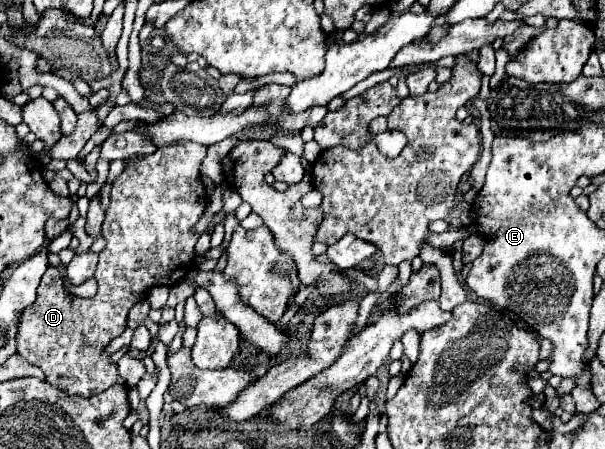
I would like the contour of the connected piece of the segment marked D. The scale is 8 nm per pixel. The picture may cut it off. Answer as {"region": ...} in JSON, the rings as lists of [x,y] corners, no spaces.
{"region":[[[186,142],[186,144],[174,144],[174,146],[164,146],[164,150],[156,150],[154,154],[148,154],[148,156],[134,156],[134,158],[128,158],[124,160],[126,166],[122,170],[122,174],[112,182],[112,192],[110,192],[110,208],[106,210],[106,216],[104,216],[104,224],[102,224],[102,236],[106,240],[106,248],[100,252],[100,260],[98,260],[98,268],[96,268],[96,280],[98,280],[98,294],[90,300],[68,300],[66,294],[64,294],[64,288],[62,288],[62,282],[60,282],[60,274],[58,274],[58,268],[48,268],[44,272],[44,278],[40,280],[40,286],[38,286],[38,296],[36,296],[36,302],[32,306],[28,306],[28,310],[24,310],[22,318],[20,318],[20,326],[18,326],[18,354],[22,358],[26,358],[28,362],[32,362],[34,366],[38,366],[44,374],[46,374],[46,380],[62,390],[66,390],[68,394],[78,394],[78,396],[92,396],[92,394],[100,394],[102,390],[106,390],[108,386],[112,384],[122,384],[124,380],[116,374],[116,366],[108,362],[108,358],[102,358],[100,352],[104,346],[108,346],[108,342],[116,336],[120,336],[124,330],[126,330],[126,316],[128,316],[128,310],[140,302],[146,294],[146,290],[150,290],[152,286],[174,286],[178,284],[180,280],[186,278],[186,274],[192,270],[194,262],[196,262],[196,254],[194,254],[194,244],[196,244],[196,236],[190,232],[190,228],[200,220],[200,216],[204,214],[204,208],[208,204],[208,194],[206,194],[206,188],[202,186],[200,182],[200,164],[206,156],[206,146],[200,146],[200,144],[194,144],[194,142]]]}

